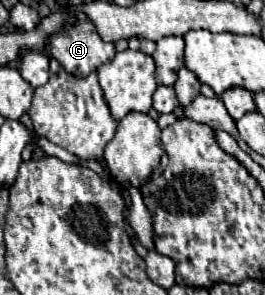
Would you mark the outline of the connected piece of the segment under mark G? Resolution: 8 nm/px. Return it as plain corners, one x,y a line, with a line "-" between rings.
79,16
75,26
51,36
49,54
71,76
87,78
99,66
109,64
115,58
115,46
105,44
97,32
93,32
93,24
89,24
85,16

